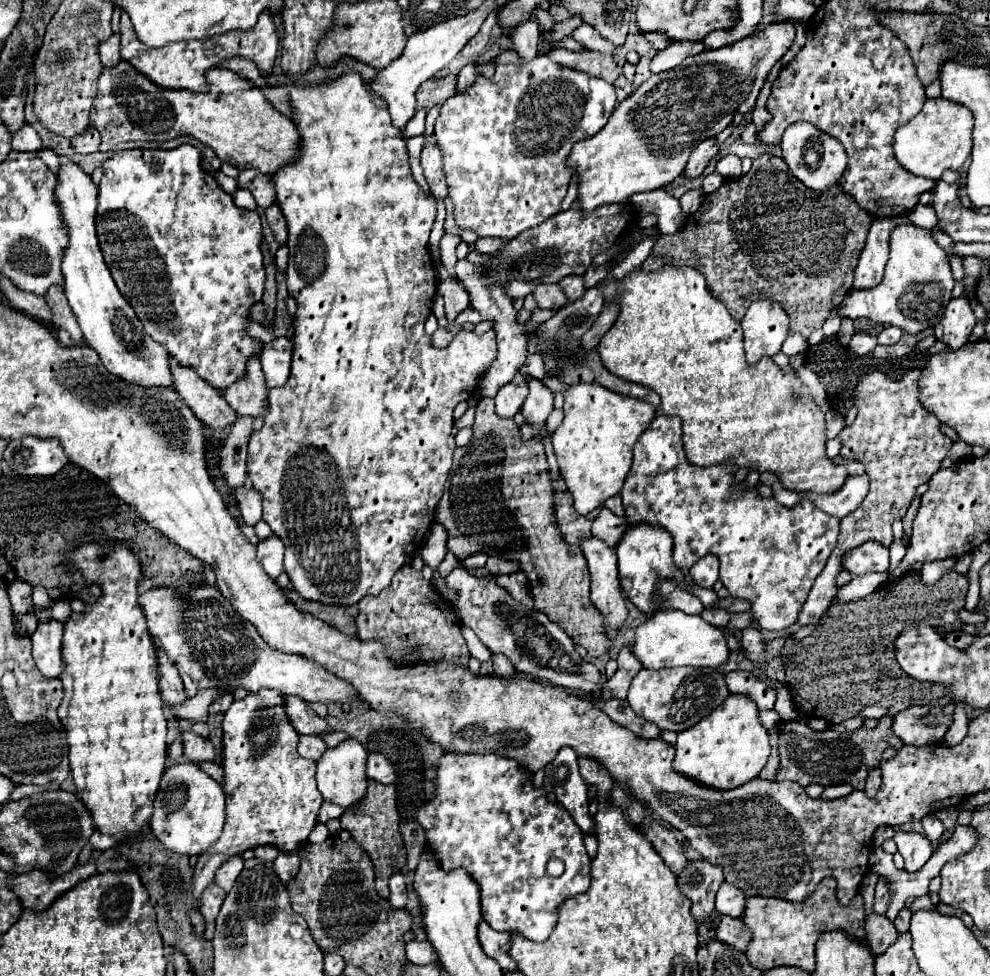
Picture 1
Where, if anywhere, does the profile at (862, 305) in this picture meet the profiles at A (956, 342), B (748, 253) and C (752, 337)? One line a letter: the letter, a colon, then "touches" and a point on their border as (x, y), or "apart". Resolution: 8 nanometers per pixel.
A: touches (942, 313)
B: touches (843, 299)
C: apart

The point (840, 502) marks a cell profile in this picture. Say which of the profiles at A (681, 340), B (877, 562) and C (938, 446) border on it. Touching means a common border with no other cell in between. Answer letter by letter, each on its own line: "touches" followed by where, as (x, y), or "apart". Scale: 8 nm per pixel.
A: touches (830, 493)
B: apart
C: touches (863, 499)

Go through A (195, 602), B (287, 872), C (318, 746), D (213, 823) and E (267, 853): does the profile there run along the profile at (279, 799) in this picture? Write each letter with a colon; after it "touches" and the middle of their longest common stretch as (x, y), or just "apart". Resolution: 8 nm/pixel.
A: touches (269, 688)
B: touches (289, 851)
C: touches (300, 754)
D: touches (224, 820)
E: touches (268, 845)

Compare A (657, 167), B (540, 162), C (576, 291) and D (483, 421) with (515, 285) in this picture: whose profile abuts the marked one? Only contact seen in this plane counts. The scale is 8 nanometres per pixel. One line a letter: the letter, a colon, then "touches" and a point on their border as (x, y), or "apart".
A: touches (599, 207)
B: touches (532, 227)
C: touches (569, 275)
D: apart

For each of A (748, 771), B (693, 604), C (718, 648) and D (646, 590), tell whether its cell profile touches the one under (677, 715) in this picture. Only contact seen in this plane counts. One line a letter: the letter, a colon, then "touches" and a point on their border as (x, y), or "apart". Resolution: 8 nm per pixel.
A: touches (706, 716)
B: apart
C: touches (680, 666)
D: apart

